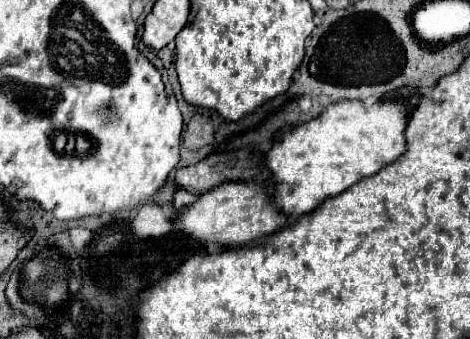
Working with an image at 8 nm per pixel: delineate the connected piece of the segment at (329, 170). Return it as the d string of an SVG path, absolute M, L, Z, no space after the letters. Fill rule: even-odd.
M343 100L331 104L319 118L299 124L293 128L293 132L283 134L281 142L275 142L265 156L265 166L271 170L273 180L277 182L275 204L287 216L303 216L313 212L323 200L333 198L345 192L355 182L377 174L381 168L395 162L405 152L405 126L407 108L399 102L379 102L373 106L365 106L359 100Z

